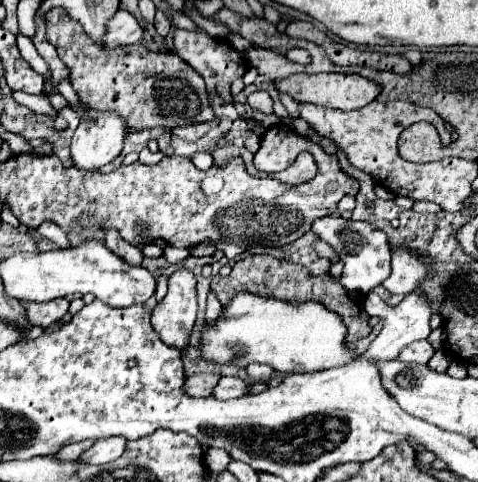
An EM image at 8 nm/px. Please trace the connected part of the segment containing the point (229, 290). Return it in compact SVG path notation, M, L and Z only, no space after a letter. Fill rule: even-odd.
M248 255L242 261L234 263L232 273L228 277L214 277L212 285L214 293L218 295L220 303L226 305L226 301L238 293L238 291L250 291L250 293L258 293L264 297L276 297L276 299L288 299L288 301L306 301L306 299L314 299L320 301L324 305L328 305L330 309L334 309L346 323L348 327L348 341L358 341L362 337L366 337L372 329L368 327L368 313L364 311L364 299L366 295L362 293L352 293L346 291L338 279L330 277L330 275L312 275L304 265L294 265L292 261L286 259L276 259L272 255Z

